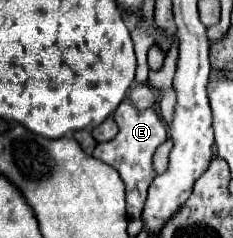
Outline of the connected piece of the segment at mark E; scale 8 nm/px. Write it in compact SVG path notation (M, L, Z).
M129 99L121 101L117 111L113 113L113 119L119 125L119 133L115 135L115 139L111 139L107 143L97 143L97 147L93 151L93 157L109 163L111 167L115 167L119 171L121 179L125 181L127 215L129 215L129 219L135 219L143 211L143 205L145 205L145 199L147 199L147 187L155 177L155 171L151 167L151 157L153 157L155 149L161 143L165 143L167 125L161 121L161 117L155 109L139 111Z

